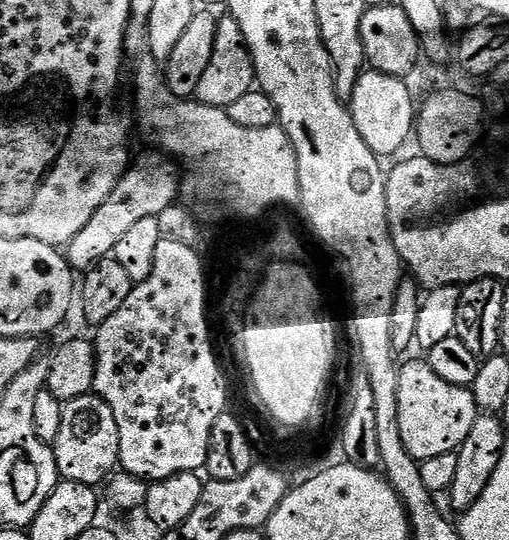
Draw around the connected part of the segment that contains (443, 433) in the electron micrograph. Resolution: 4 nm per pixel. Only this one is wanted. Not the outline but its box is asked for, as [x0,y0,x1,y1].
[399,360,479,463]

